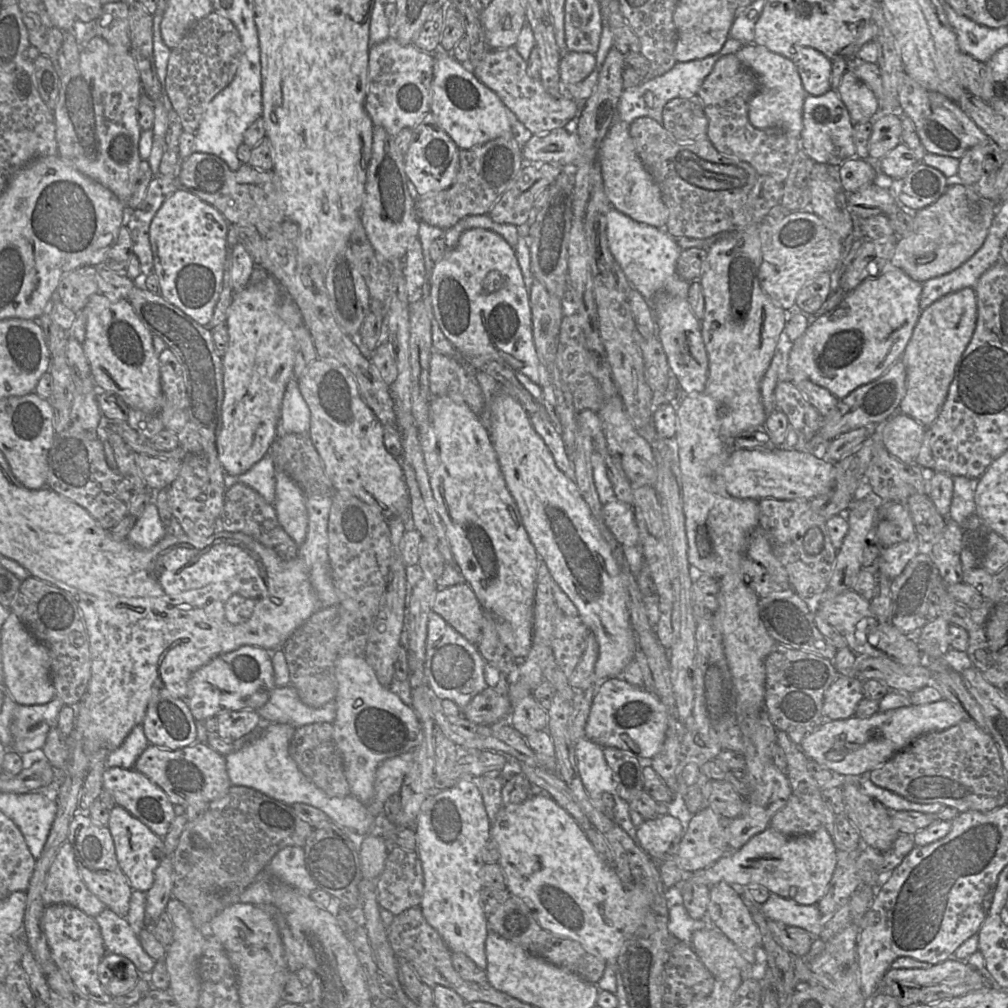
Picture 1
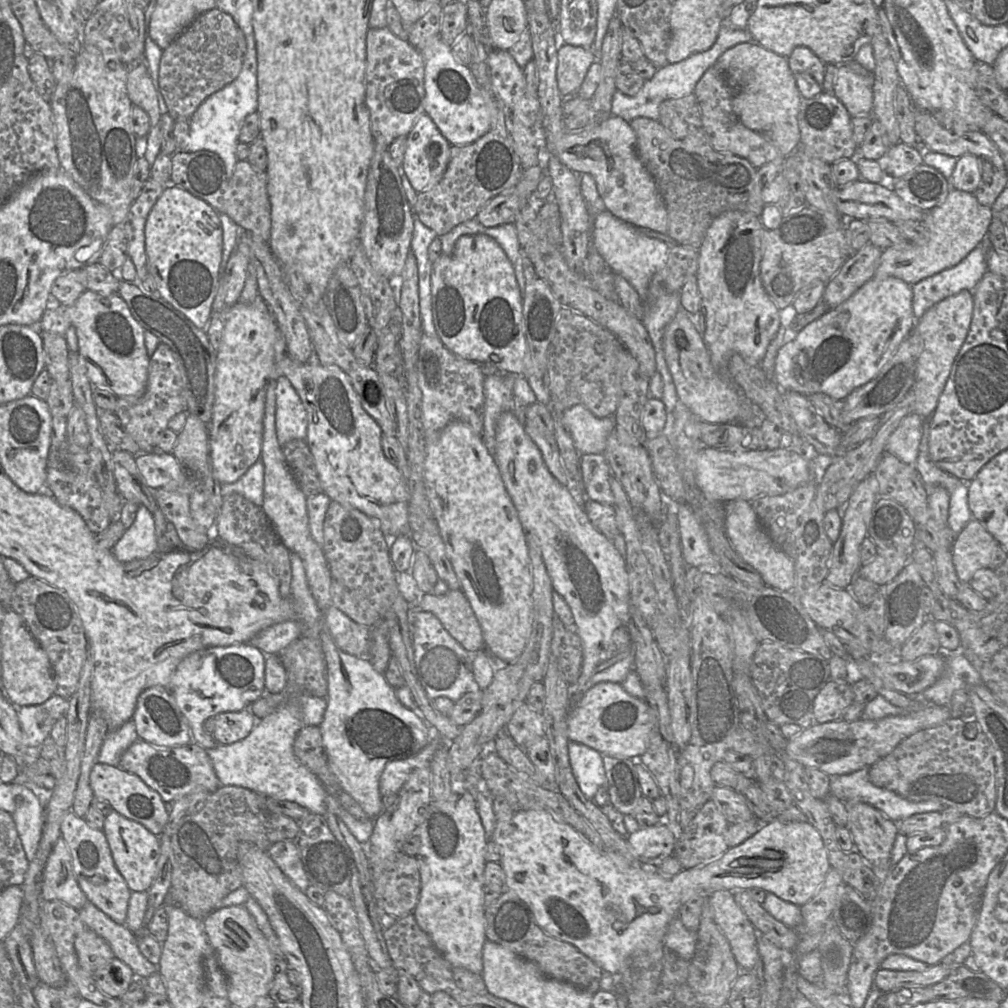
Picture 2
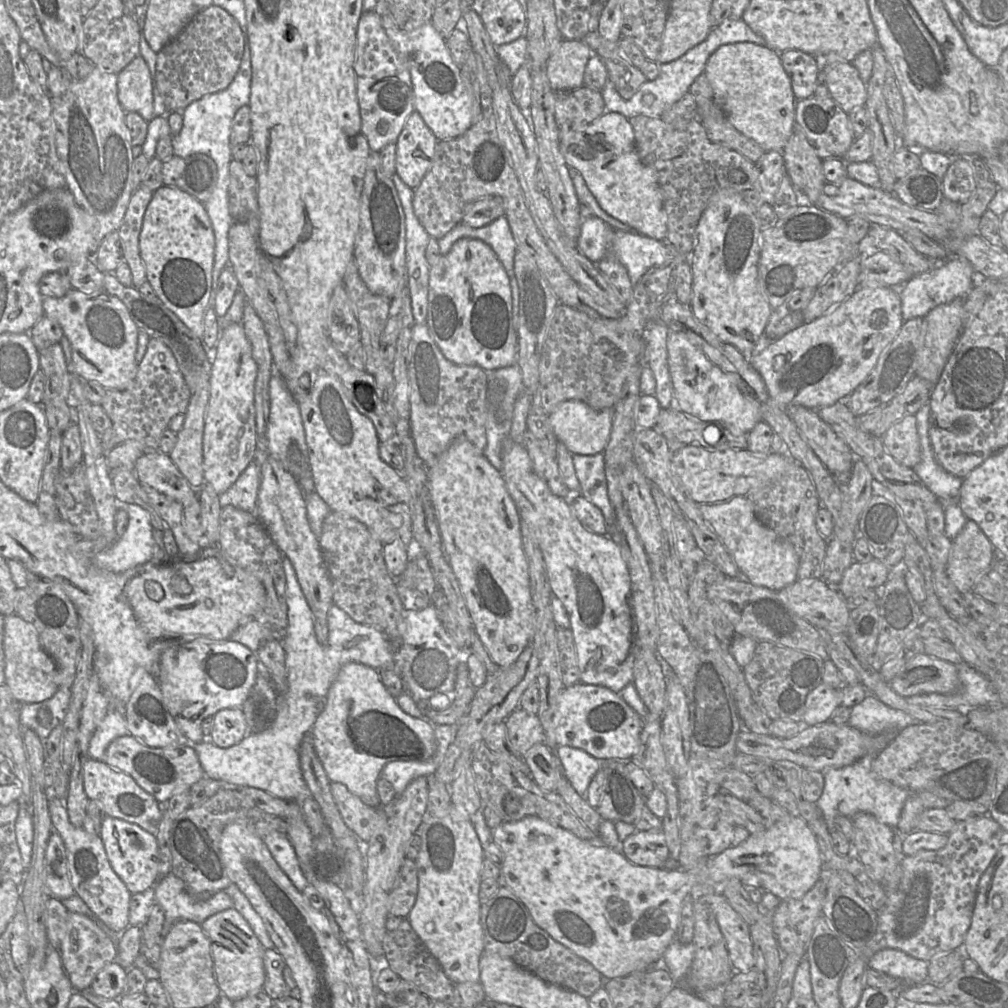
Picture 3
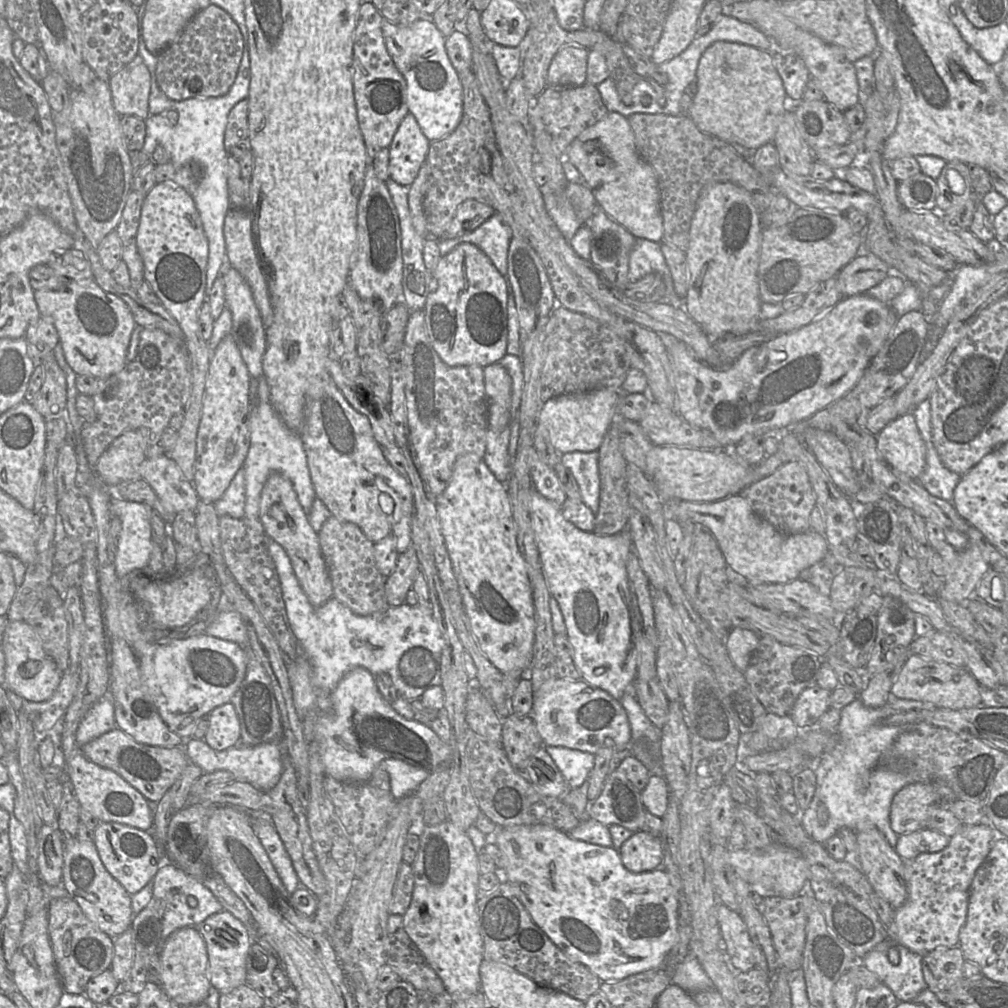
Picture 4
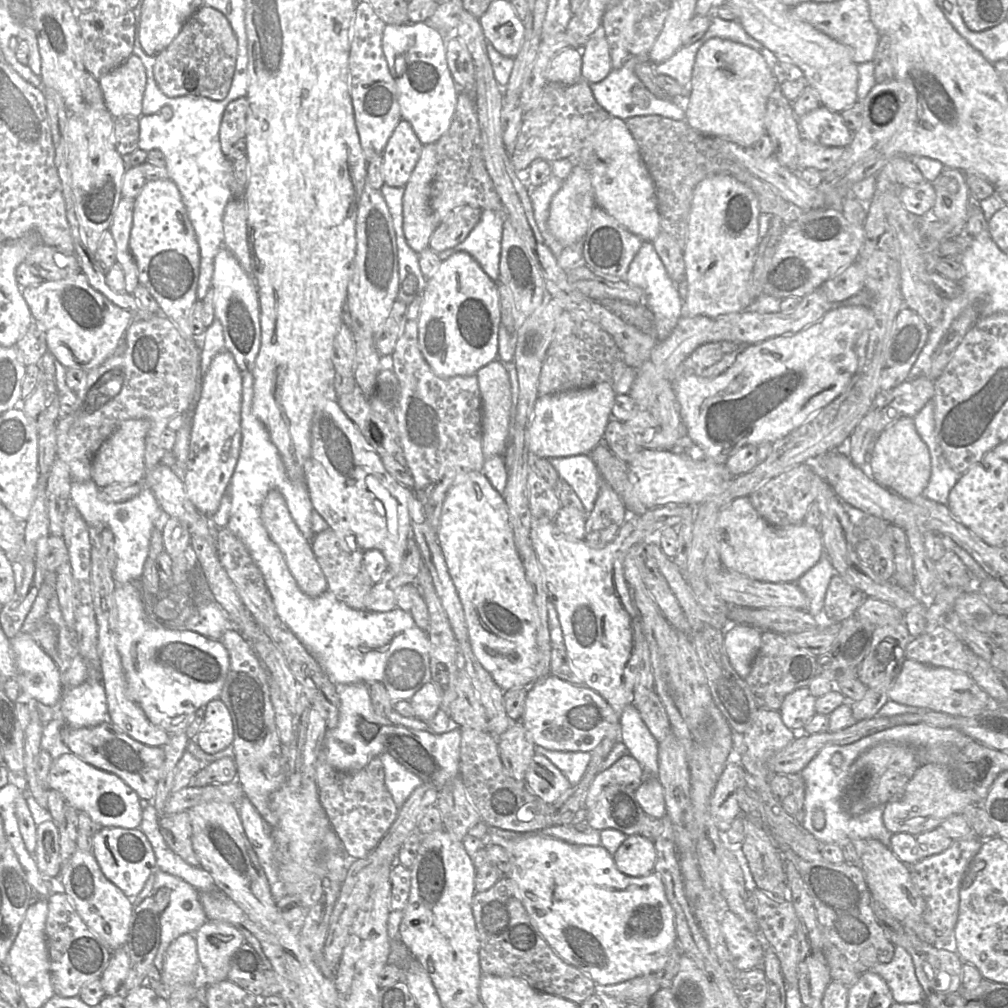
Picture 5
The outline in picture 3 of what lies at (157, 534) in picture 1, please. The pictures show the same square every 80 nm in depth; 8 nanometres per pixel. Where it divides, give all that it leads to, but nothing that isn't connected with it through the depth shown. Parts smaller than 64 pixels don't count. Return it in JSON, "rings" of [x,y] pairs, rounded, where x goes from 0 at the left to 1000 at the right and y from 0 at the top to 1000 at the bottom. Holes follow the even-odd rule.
{"rings":[[[120,500],[127,510],[127,520],[122,531],[112,538],[106,545],[95,550],[92,559],[112,568],[120,568],[135,562],[139,562],[151,556],[152,531],[149,513],[145,506],[134,500]]]}

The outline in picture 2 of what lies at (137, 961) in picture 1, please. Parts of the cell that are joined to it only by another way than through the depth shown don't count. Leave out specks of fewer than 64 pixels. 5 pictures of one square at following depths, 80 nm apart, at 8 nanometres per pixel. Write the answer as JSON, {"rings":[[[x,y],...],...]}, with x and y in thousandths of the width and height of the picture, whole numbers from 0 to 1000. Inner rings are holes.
{"rings":[[[88,894],[77,905],[84,919],[102,931],[113,948],[127,957],[133,966],[147,970],[157,963],[157,958],[141,947],[137,931],[125,918],[116,917]]]}

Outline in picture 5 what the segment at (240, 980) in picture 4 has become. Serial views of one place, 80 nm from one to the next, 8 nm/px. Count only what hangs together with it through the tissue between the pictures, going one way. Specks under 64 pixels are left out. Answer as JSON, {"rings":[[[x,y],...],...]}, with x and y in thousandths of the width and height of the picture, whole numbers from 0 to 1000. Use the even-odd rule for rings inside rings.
{"rings":[[[204,913],[194,924],[193,931],[195,935],[195,944],[198,953],[197,968],[191,973],[195,979],[195,988],[197,988],[197,982],[203,982],[205,976],[218,974],[225,971],[227,956],[230,947],[233,943],[243,935],[241,927],[232,919],[220,914],[208,914]]]}

